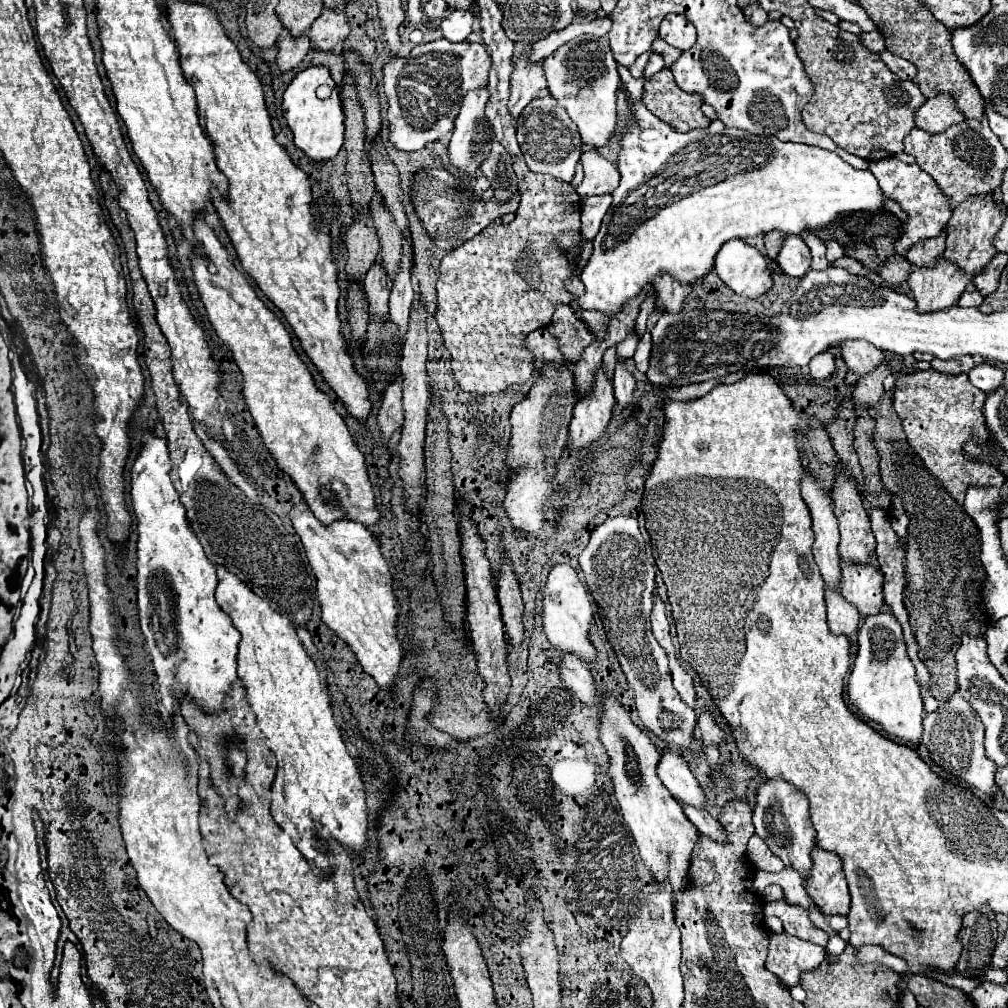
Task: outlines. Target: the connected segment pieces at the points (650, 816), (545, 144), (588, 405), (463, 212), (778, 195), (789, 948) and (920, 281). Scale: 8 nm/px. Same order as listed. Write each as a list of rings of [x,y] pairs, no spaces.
[[[604,693],[602,705],[604,705],[604,709],[602,709],[602,717],[600,717],[600,741],[606,747],[608,755],[610,755],[610,771],[608,771],[608,775],[612,777],[612,783],[614,783],[614,791],[616,791],[614,795],[616,795],[620,807],[622,807],[624,819],[626,819],[632,835],[634,835],[634,843],[640,849],[640,857],[642,857],[644,865],[652,871],[654,879],[660,885],[670,885],[672,897],[676,901],[678,893],[682,893],[682,891],[686,891],[686,889],[692,887],[692,879],[690,879],[692,851],[694,851],[696,843],[700,841],[700,831],[684,815],[682,805],[674,797],[670,797],[670,791],[664,787],[664,783],[658,781],[660,779],[658,777],[660,751],[656,749],[656,745],[652,743],[652,739],[630,721],[630,717],[622,709],[622,705],[614,697],[608,697],[608,693]]]
[[[546,95],[542,99],[530,101],[530,105],[526,105],[522,117],[516,123],[516,131],[518,139],[522,139],[522,155],[530,171],[548,173],[560,181],[572,181],[576,163],[582,155],[582,141],[568,113],[556,105],[554,97]]]
[[[600,367],[596,375],[594,391],[580,399],[574,407],[574,417],[570,421],[570,451],[580,451],[586,445],[598,441],[612,419],[614,409],[614,393],[612,383],[606,379],[604,369]]]
[[[418,169],[412,175],[412,185],[410,185],[410,197],[414,203],[414,211],[422,223],[422,227],[428,231],[430,239],[434,241],[436,247],[452,251],[456,249],[462,241],[472,239],[476,233],[480,233],[484,227],[488,227],[494,219],[506,215],[506,213],[516,213],[520,197],[516,195],[508,203],[500,205],[496,199],[490,199],[488,203],[476,199],[470,191],[468,183],[462,183],[456,179],[452,173],[444,169]]]
[[[658,53],[648,59],[646,69],[638,79],[632,77],[626,67],[620,67],[622,87],[628,91],[636,123],[624,133],[622,151],[618,155],[618,171],[622,179],[612,193],[614,201],[604,215],[600,233],[594,237],[594,251],[580,275],[586,291],[570,305],[576,315],[580,311],[598,311],[606,317],[616,317],[626,301],[636,299],[642,289],[654,285],[654,277],[660,273],[668,273],[684,285],[694,285],[714,269],[716,253],[731,239],[766,235],[774,229],[784,235],[802,235],[804,231],[824,229],[846,213],[886,213],[888,199],[872,171],[858,171],[832,151],[728,129],[718,119],[712,121],[710,127],[692,129],[688,133],[670,129],[666,121],[658,119],[640,103],[646,79],[656,75],[662,67],[664,61]]]
[[[758,903],[758,909],[754,911],[754,915],[758,917],[756,919],[758,929],[768,937],[766,969],[772,971],[786,989],[800,985],[802,973],[816,969],[824,961],[826,951],[816,943],[788,935],[786,931],[772,933],[764,925],[764,913],[762,913],[760,903]]]
[[[944,257],[934,269],[920,267],[908,277],[918,313],[934,313],[958,305],[958,299],[970,281],[972,277],[962,277],[958,269],[950,269]]]

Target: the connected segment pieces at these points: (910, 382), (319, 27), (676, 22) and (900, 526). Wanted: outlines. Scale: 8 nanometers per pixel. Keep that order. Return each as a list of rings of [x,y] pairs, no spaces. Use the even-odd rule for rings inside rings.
[[[914,371],[914,373],[902,373],[896,379],[894,389],[894,409],[898,417],[902,419],[904,433],[908,437],[910,447],[918,453],[918,457],[924,461],[930,473],[934,473],[944,489],[956,499],[960,505],[964,503],[966,491],[972,485],[988,485],[988,487],[1004,487],[1006,477],[1002,473],[996,473],[992,465],[970,461],[962,453],[962,445],[972,437],[978,435],[978,439],[986,439],[986,419],[984,419],[984,401],[986,393],[970,385],[970,379],[966,373],[960,375],[946,375],[938,371]]]
[[[324,9],[324,13],[312,23],[308,37],[310,37],[314,49],[334,51],[334,49],[338,49],[338,45],[344,43],[348,33],[350,33],[350,27],[346,21],[346,13]]]
[[[666,15],[666,19],[660,25],[660,37],[672,47],[688,51],[696,43],[696,29],[680,15]]]
[[[898,497],[892,499],[892,529],[896,531],[898,537],[906,537],[906,525],[908,517],[902,513],[902,505],[898,505]]]

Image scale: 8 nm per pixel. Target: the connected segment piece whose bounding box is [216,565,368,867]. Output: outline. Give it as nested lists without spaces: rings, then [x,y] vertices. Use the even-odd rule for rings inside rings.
[[[216,565],[218,571],[218,587],[216,587],[216,603],[224,613],[230,615],[234,627],[240,631],[242,639],[238,643],[238,675],[244,679],[246,685],[246,699],[250,709],[256,715],[256,725],[260,727],[262,739],[266,747],[272,751],[272,761],[276,765],[276,777],[272,783],[272,817],[274,821],[292,837],[294,845],[320,867],[324,857],[314,855],[316,847],[316,833],[318,829],[326,829],[336,841],[354,849],[356,853],[366,847],[366,795],[364,785],[360,779],[358,765],[354,757],[350,757],[342,731],[336,725],[328,685],[322,683],[318,667],[314,659],[306,653],[296,629],[288,617],[274,611],[266,597],[258,597],[242,579],[230,573],[224,565]]]

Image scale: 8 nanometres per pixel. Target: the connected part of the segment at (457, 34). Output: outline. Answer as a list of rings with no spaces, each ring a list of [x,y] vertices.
[[[456,9],[452,13],[448,13],[440,25],[438,25],[438,31],[442,33],[444,39],[448,41],[462,41],[470,35],[472,31],[472,21],[474,21],[474,15],[470,11],[464,11],[464,9]]]

